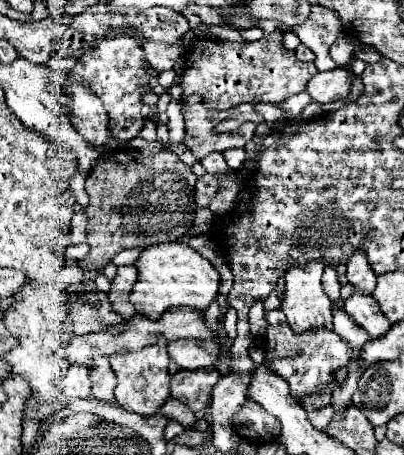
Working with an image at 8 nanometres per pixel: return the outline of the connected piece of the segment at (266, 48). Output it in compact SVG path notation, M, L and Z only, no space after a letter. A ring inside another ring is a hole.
M282 29L264 35L258 41L228 41L214 37L196 37L196 41L186 49L184 67L178 77L182 89L182 101L178 101L184 111L186 121L186 147L202 161L212 151L226 151L232 147L244 147L254 137L252 123L244 123L230 133L216 133L214 121L208 119L210 111L228 111L246 101L262 103L280 103L306 89L308 81L318 73L314 63L302 63L296 59L296 53L286 49L282 43Z

